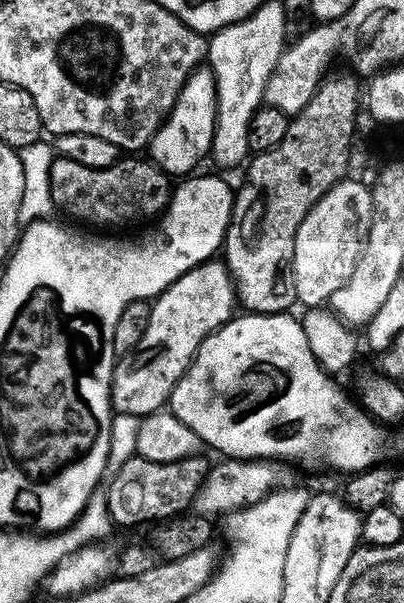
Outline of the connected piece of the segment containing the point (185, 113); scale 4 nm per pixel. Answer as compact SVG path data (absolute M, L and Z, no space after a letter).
M202 65L187 76L169 116L149 140L148 158L170 177L188 176L194 170L192 167L210 154L216 120L217 82L208 66Z

